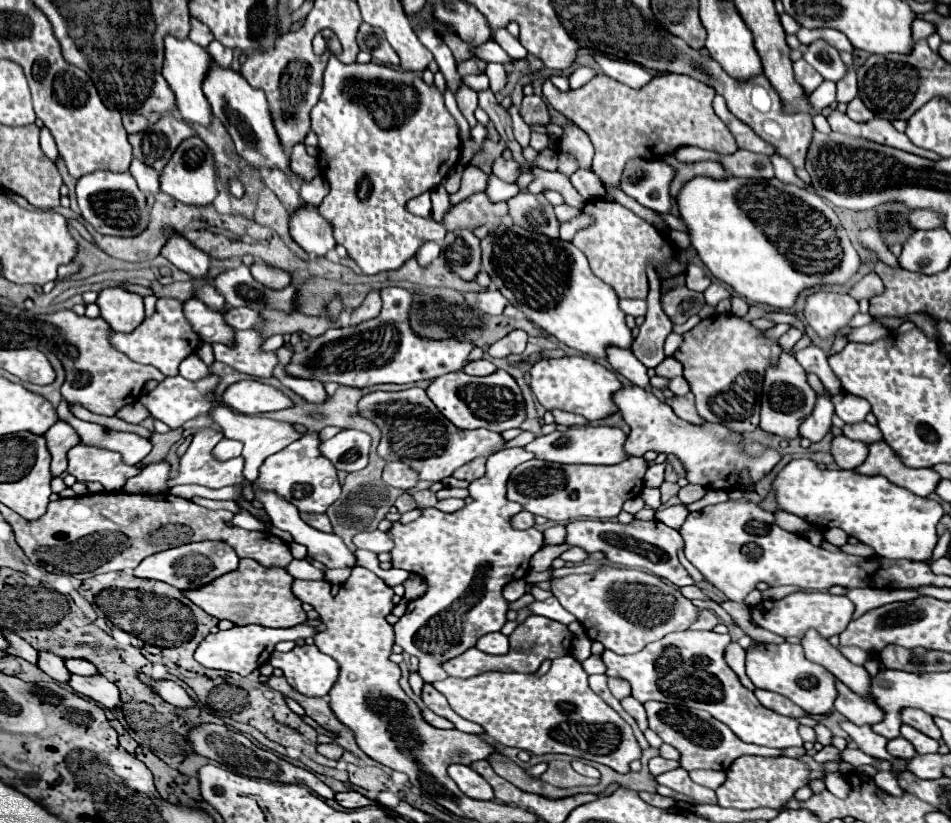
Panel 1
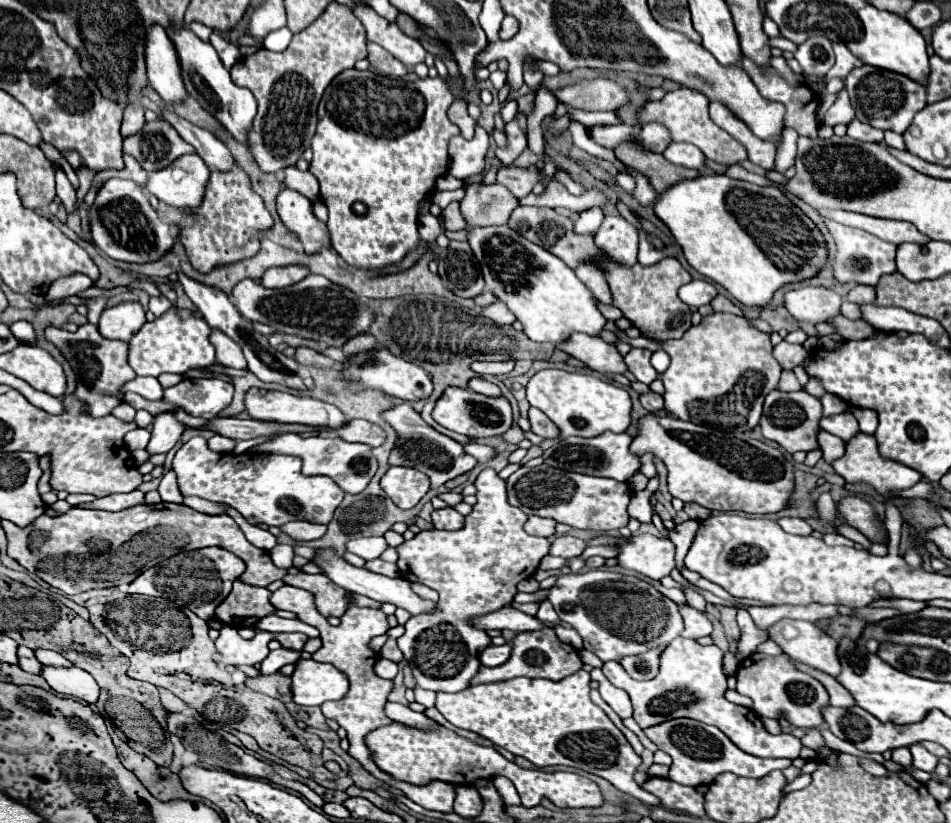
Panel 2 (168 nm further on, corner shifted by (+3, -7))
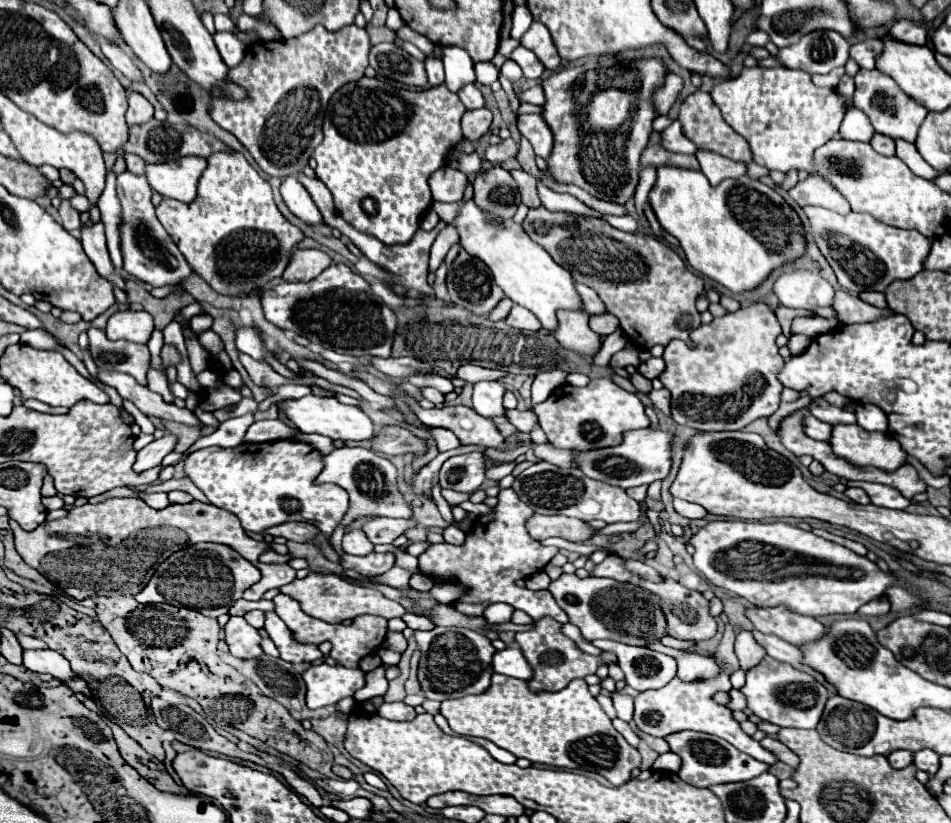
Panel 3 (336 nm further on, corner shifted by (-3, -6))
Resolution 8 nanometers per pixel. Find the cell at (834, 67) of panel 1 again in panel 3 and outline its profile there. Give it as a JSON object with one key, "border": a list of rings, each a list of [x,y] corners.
{"border":[[[815,30],[801,38],[799,44],[781,48],[777,58],[787,68],[799,68],[809,74],[827,74],[837,66],[845,66],[849,42],[831,30]]]}

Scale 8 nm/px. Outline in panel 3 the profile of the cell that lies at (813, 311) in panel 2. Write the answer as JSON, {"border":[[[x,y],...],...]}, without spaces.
{"border":[[[805,270],[783,274],[775,282],[773,290],[783,306],[799,310],[815,310],[831,306],[835,300],[835,288],[821,276]]]}

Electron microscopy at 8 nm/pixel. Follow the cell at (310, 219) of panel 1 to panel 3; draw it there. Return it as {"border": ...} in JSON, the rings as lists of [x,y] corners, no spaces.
{"border":[[[289,176],[289,178],[283,180],[283,184],[281,184],[281,196],[283,196],[287,208],[289,208],[299,220],[303,220],[307,226],[317,228],[317,226],[325,224],[319,208],[315,206],[315,202],[311,200],[309,192],[299,184],[297,178],[291,178],[291,176]]]}

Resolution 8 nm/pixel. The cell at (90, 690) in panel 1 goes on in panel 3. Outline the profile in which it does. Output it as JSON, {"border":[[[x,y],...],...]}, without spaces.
{"border":[[[25,650],[23,652],[23,666],[33,672],[47,672],[53,678],[61,680],[71,689],[71,692],[81,692],[85,696],[93,696],[87,680],[71,670],[71,664],[65,656],[53,650]]]}

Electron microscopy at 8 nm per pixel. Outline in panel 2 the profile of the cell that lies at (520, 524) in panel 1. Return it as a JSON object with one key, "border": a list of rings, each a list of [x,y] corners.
{"border":[[[531,515],[525,523],[525,531],[529,535],[537,535],[537,537],[553,537],[557,531],[555,531],[555,521],[553,519],[543,519],[543,517],[535,517]]]}

